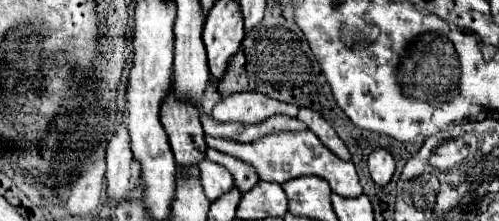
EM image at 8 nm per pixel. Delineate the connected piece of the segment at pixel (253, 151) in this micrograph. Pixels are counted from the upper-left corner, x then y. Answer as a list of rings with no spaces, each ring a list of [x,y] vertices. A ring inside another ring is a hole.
[[[276,131],[268,133],[252,143],[240,143],[232,139],[220,139],[220,137],[208,137],[206,135],[206,145],[220,149],[222,153],[234,155],[258,171],[260,179],[264,181],[274,181],[274,183],[284,183],[290,181],[292,177],[302,177],[302,175],[316,175],[328,181],[330,189],[342,197],[358,197],[362,195],[362,185],[358,181],[356,169],[352,161],[342,161],[336,157],[312,131]]]

